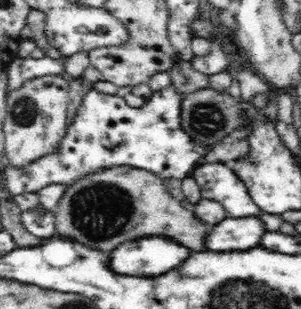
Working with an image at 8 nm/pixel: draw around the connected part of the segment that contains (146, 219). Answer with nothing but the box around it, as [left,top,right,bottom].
[54,166,211,251]

